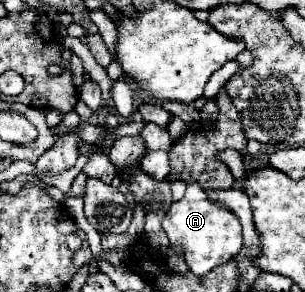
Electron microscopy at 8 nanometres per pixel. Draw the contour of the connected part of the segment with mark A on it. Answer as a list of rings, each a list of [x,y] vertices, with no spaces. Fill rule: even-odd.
[[[190,183],[186,195],[172,203],[162,227],[168,233],[174,253],[184,255],[184,261],[194,275],[206,275],[214,267],[228,263],[242,249],[242,227],[236,215],[216,203],[210,203],[200,183]]]

